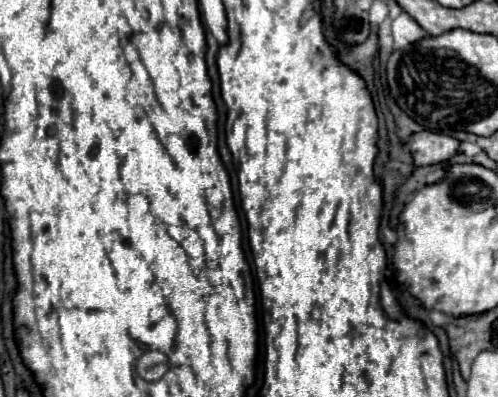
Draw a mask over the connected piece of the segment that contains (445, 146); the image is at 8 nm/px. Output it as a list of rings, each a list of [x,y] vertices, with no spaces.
[[[426,129],[414,132],[408,140],[416,166],[432,166],[450,160],[454,154],[458,154],[458,144],[460,142],[450,138],[450,135]]]

